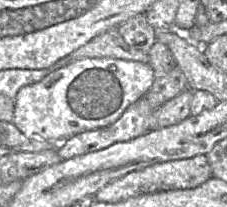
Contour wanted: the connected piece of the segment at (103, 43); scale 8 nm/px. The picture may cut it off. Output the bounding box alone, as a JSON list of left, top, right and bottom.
[48,28,149,71]

